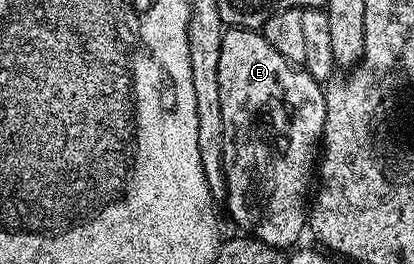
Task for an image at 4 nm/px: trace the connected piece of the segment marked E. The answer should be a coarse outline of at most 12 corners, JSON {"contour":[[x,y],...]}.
{"contour":[[263,33],[218,55],[228,214],[295,247],[329,103]]}

